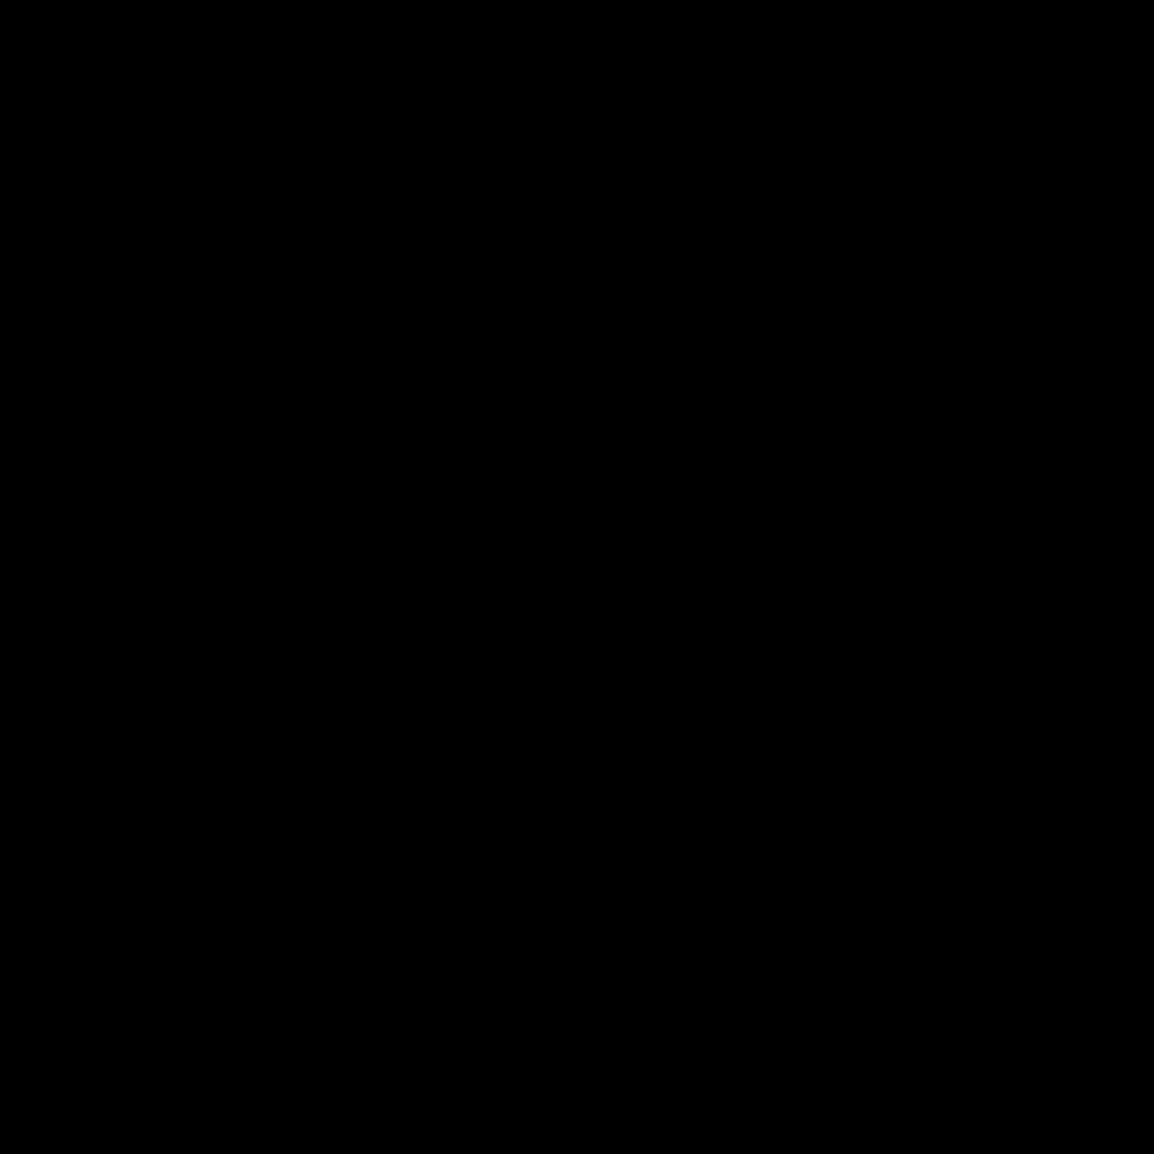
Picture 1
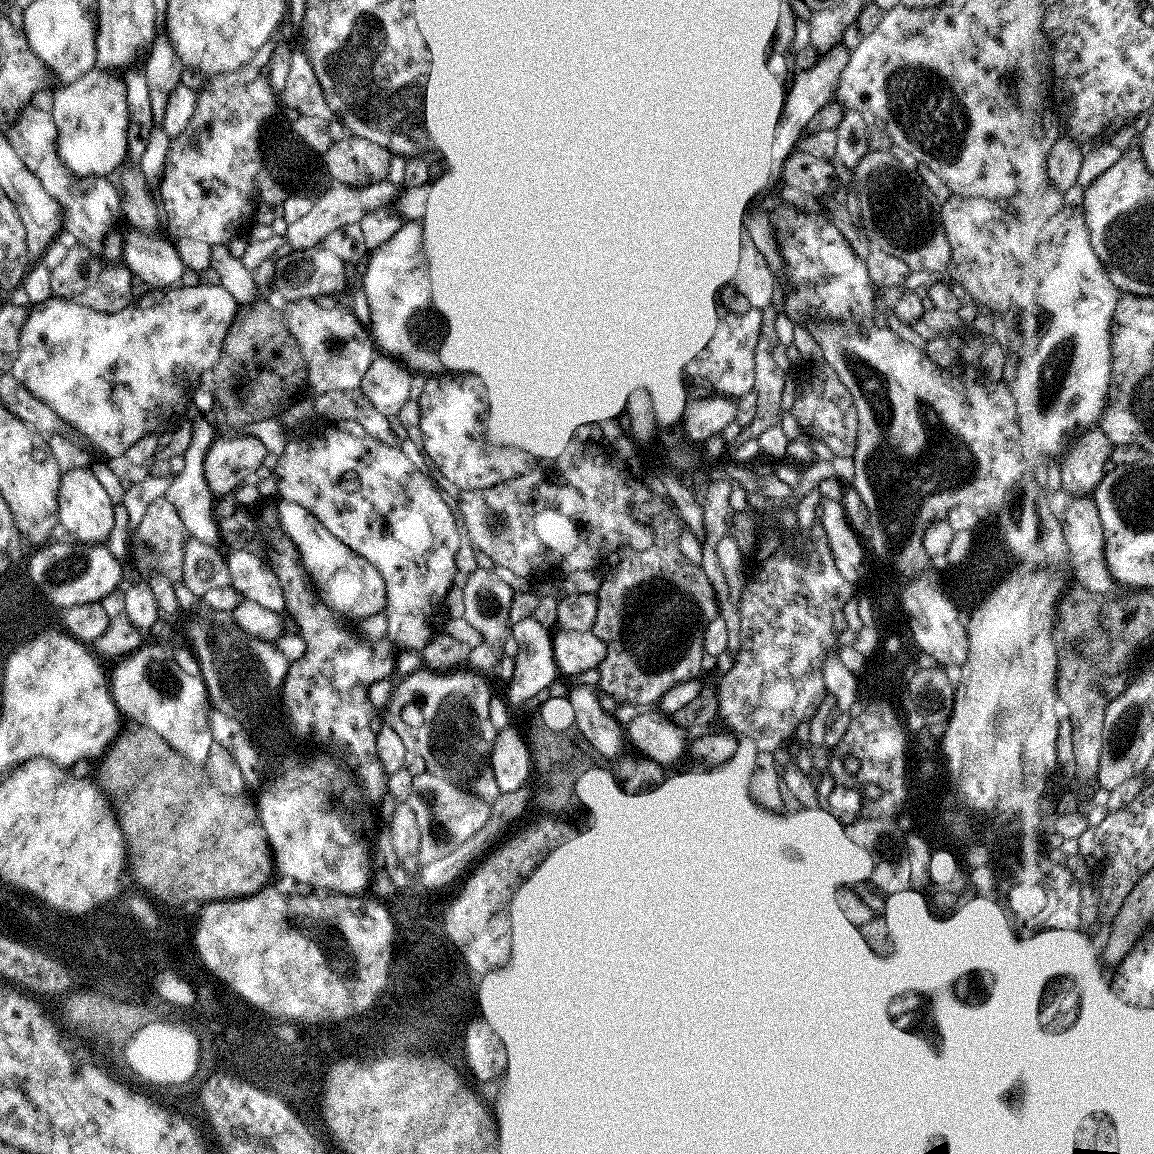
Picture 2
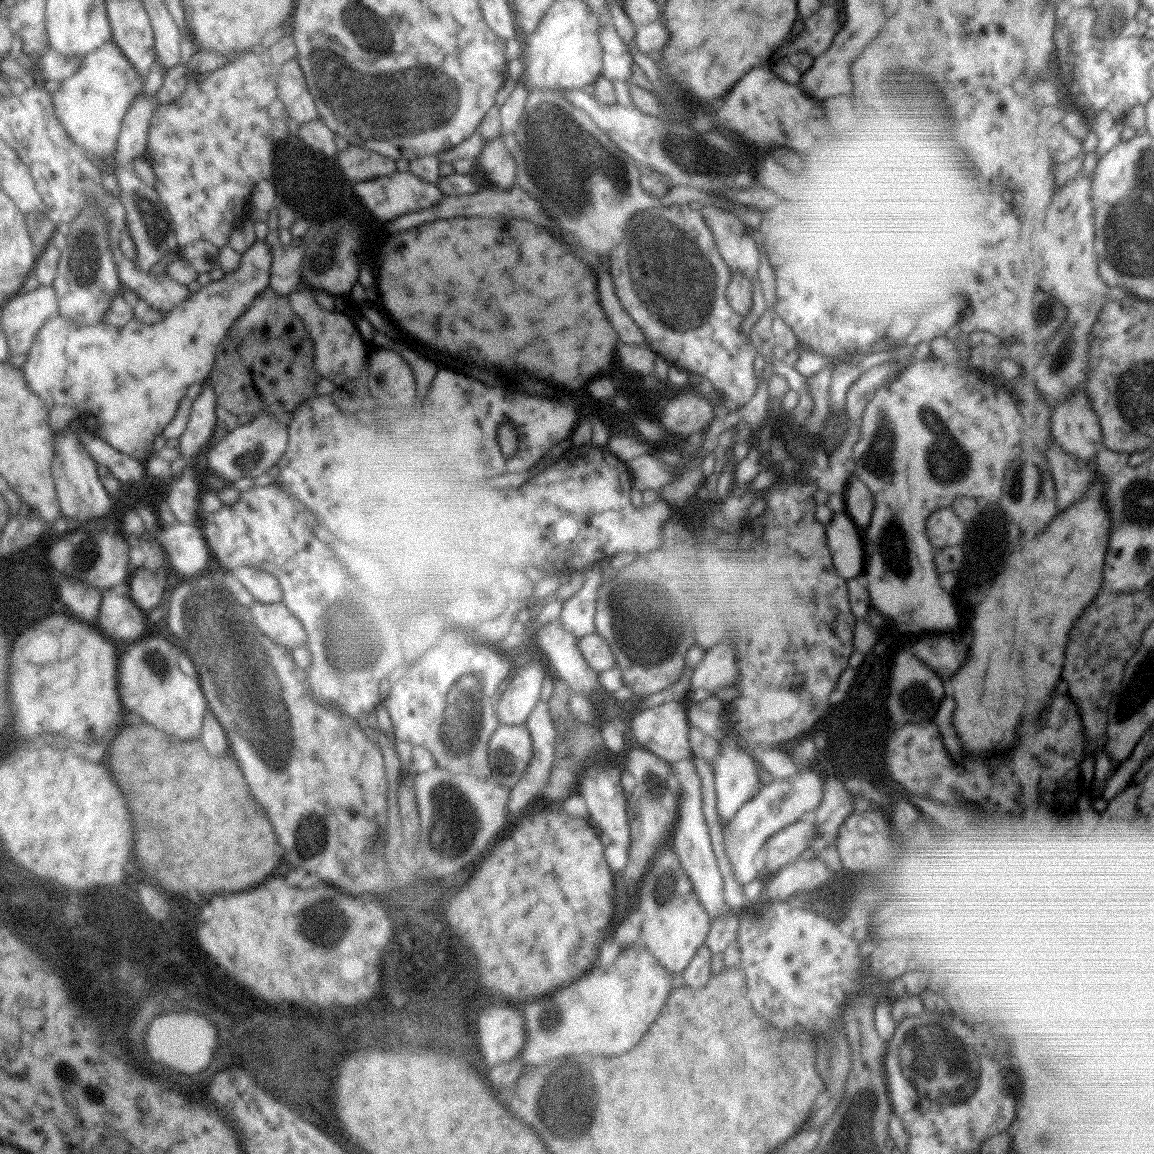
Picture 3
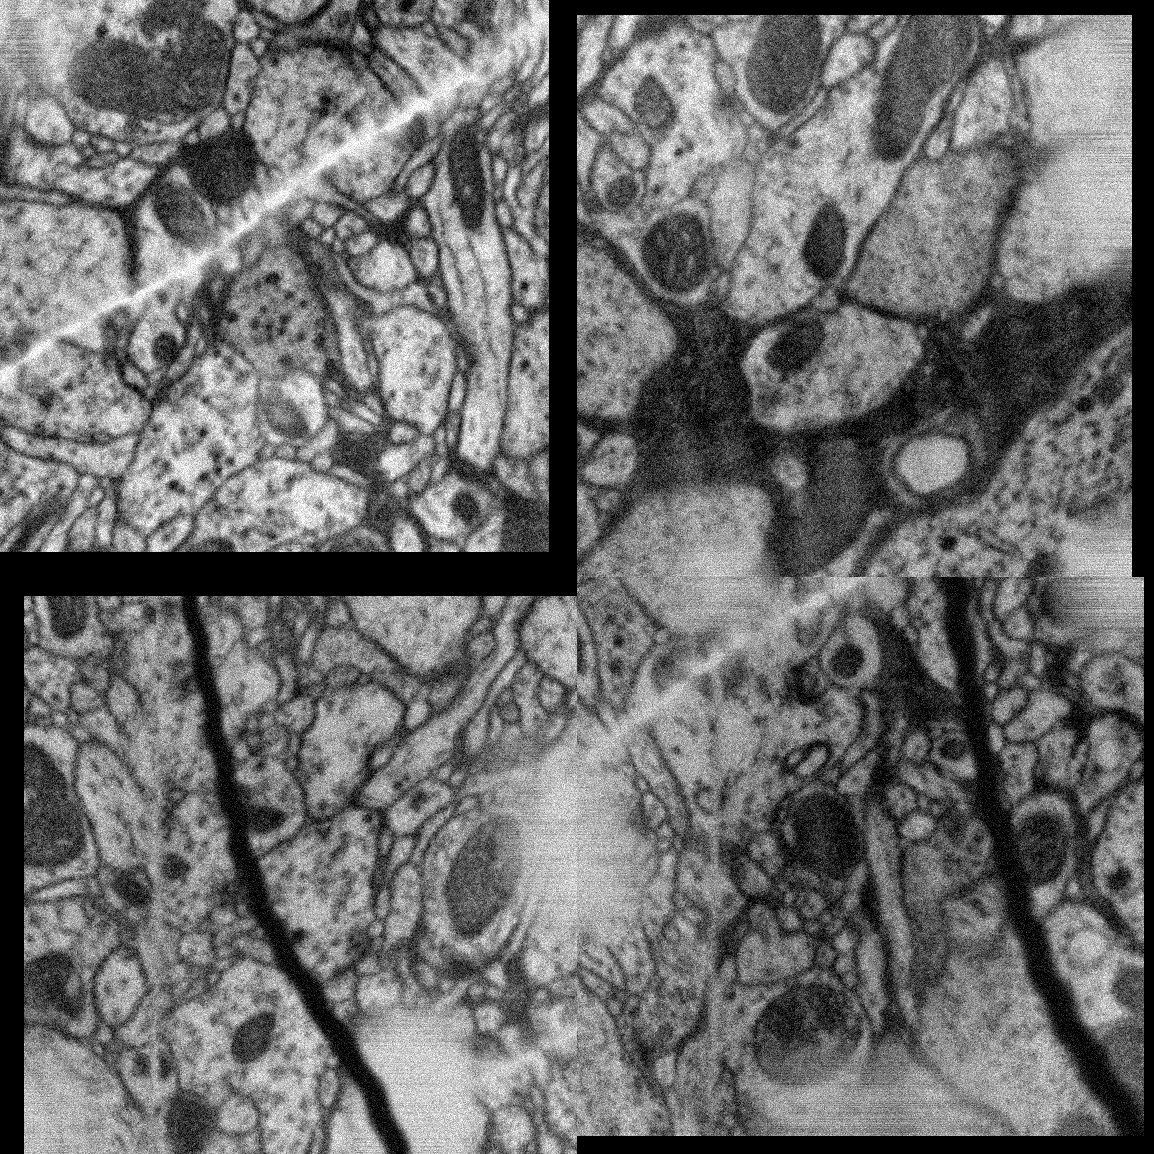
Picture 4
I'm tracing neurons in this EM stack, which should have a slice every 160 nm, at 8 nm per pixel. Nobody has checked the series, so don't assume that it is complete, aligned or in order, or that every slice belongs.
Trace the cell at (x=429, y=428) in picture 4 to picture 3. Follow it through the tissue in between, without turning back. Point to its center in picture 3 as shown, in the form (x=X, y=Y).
(x=129, y=380)

